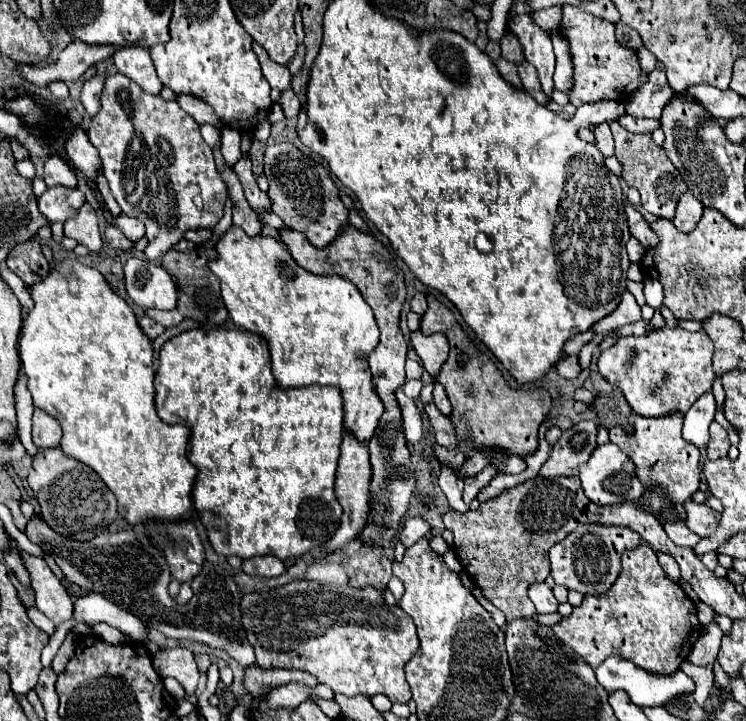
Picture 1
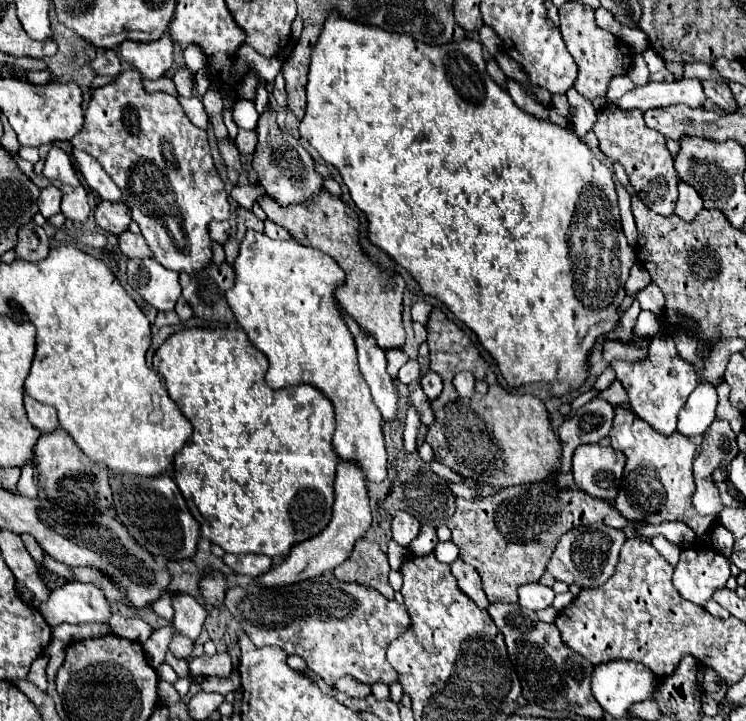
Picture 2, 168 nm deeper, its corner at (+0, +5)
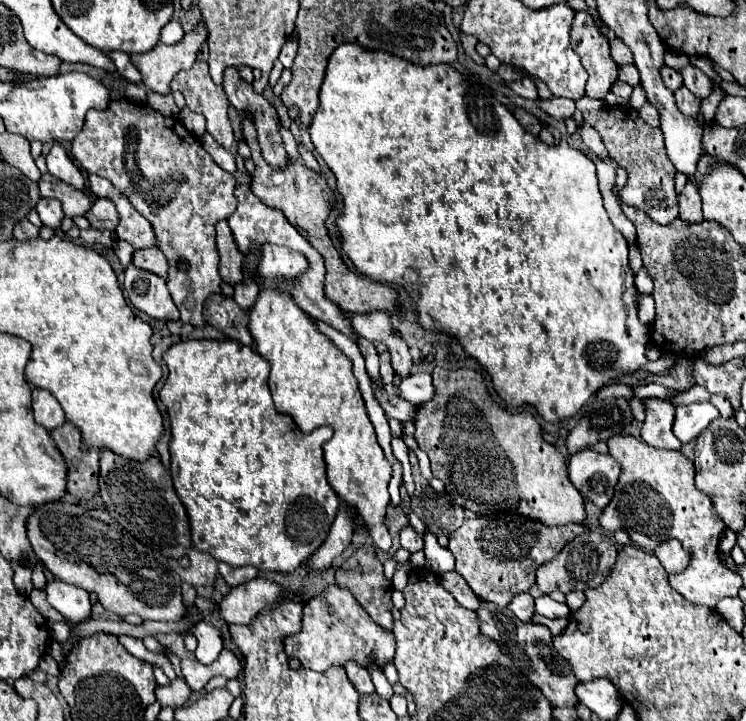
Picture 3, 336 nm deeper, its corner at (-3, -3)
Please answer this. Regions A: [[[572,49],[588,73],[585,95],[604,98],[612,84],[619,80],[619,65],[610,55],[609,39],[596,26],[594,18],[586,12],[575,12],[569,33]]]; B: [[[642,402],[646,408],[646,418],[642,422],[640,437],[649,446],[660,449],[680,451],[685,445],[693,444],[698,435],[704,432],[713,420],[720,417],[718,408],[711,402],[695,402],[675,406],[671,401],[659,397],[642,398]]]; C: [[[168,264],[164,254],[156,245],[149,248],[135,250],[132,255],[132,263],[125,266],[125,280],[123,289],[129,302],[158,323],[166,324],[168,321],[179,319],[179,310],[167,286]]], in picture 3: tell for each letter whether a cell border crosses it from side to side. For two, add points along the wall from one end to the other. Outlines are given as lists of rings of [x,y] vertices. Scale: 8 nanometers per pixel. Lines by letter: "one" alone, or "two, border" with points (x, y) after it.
A: one
B: two, border (676, 406), (672, 430), (685, 444)
C: two, border (131, 263), (142, 269), (148, 269), (166, 279)

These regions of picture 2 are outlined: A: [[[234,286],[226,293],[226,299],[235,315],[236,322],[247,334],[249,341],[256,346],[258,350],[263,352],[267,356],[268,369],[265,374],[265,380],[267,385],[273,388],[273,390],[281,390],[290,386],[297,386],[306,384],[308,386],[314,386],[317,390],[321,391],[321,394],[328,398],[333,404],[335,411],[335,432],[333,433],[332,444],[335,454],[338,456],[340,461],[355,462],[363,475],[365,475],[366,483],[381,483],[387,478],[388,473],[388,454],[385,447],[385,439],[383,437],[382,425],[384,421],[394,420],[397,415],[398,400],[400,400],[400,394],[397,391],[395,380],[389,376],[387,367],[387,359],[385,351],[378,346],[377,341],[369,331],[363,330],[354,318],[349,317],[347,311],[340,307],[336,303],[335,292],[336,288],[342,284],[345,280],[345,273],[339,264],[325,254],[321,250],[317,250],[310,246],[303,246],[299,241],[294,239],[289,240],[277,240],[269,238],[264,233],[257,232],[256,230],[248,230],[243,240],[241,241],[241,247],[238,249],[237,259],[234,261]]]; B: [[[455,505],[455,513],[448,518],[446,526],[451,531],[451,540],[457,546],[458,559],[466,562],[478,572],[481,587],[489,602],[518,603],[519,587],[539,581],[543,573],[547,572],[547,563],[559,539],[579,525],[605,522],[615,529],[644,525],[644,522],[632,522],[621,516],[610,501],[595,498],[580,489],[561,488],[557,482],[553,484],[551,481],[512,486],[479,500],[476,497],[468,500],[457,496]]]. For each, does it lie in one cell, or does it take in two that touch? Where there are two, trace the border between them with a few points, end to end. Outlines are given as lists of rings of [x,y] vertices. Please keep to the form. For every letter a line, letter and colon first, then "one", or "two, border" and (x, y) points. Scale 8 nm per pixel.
A: two, border (339, 306), (340, 317), (353, 338), (360, 373), (369, 388), (372, 402), (384, 420)
B: one

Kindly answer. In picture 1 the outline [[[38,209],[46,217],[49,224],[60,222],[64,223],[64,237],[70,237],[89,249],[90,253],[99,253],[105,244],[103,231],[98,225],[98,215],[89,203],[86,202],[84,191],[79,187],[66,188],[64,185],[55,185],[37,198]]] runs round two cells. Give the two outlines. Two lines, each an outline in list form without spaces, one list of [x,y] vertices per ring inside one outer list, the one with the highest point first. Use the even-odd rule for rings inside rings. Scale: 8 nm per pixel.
[[[55,185],[37,198],[38,209],[46,217],[49,224],[60,222],[77,216],[86,203],[84,191],[79,187],[66,188]]]
[[[89,203],[82,206],[81,212],[64,222],[64,237],[70,237],[89,249],[90,253],[99,253],[105,244],[103,231],[98,225],[98,215]]]

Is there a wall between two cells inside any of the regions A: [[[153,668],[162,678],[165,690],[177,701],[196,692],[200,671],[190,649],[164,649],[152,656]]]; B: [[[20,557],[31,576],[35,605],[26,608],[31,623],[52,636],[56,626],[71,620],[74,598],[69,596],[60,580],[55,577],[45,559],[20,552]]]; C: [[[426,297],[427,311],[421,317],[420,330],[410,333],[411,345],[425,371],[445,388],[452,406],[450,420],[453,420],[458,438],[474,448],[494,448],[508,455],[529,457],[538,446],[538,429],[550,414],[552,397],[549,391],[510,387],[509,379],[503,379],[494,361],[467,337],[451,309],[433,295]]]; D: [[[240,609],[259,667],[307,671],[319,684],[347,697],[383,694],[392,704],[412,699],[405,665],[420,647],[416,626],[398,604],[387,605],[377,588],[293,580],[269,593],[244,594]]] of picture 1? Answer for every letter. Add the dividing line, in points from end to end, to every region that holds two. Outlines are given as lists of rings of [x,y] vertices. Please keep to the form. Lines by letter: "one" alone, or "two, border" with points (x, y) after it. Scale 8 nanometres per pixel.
A: two, border (162, 678), (174, 678), (186, 694)
B: two, border (35, 606), (46, 616), (55, 626)
C: two, border (420, 329), (425, 335), (439, 331), (448, 342), (448, 355), (436, 379)
D: one

